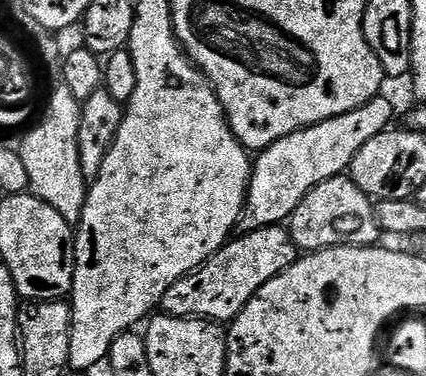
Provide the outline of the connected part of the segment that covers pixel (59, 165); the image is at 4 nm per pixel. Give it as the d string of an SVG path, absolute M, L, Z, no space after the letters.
M61 85L56 98L47 102L47 115L28 132L23 143L17 146L21 160L25 160L25 172L29 172L29 190L49 208L57 208L69 223L78 223L85 208L89 179L81 172L81 156L77 148L77 134L81 128L81 104Z

